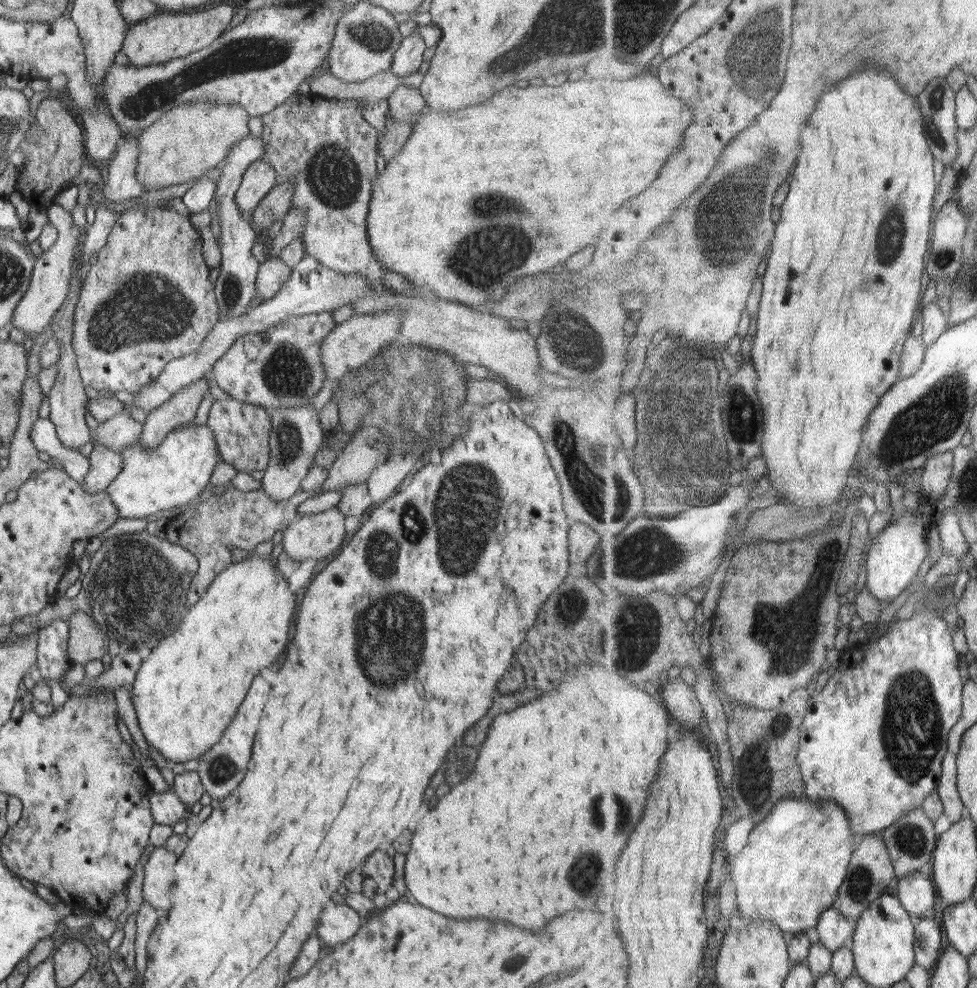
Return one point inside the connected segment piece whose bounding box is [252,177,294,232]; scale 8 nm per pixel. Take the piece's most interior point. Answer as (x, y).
(276, 204)

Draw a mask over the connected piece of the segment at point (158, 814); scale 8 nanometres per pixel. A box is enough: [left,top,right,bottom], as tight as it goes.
[149,790,187,827]

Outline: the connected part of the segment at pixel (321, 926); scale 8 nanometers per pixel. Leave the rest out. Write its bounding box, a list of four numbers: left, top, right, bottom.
[316,903,364,946]

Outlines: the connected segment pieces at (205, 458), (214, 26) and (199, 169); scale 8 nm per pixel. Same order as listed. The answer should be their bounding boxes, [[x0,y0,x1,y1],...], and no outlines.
[[105,423,221,519],[120,1,233,67],[136,102,250,191]]

